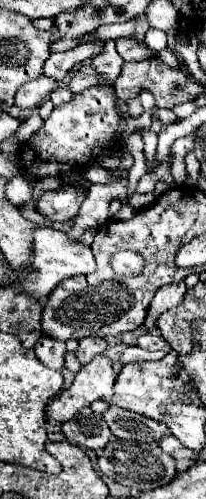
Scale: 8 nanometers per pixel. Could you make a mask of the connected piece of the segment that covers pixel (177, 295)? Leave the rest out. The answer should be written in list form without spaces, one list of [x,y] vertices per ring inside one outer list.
[[[170,283],[168,287],[160,287],[160,291],[156,291],[146,321],[144,321],[144,329],[146,331],[154,331],[156,329],[156,319],[162,311],[168,311],[172,307],[178,307],[180,301],[184,299],[186,293],[186,285],[184,283]]]

